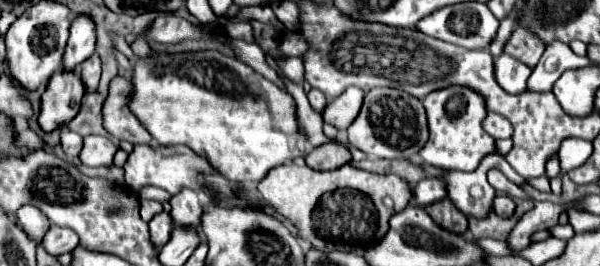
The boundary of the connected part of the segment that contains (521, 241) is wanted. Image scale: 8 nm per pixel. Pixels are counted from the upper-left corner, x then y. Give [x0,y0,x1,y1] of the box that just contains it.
[508,201,576,249]

